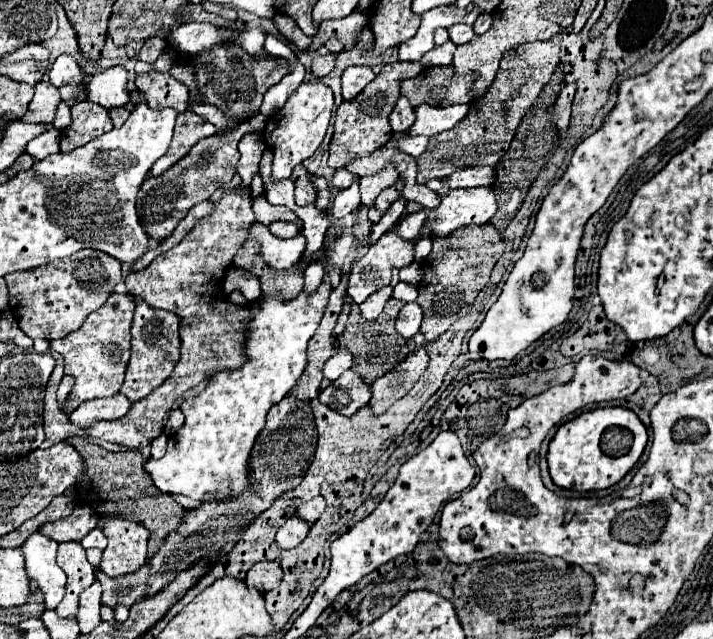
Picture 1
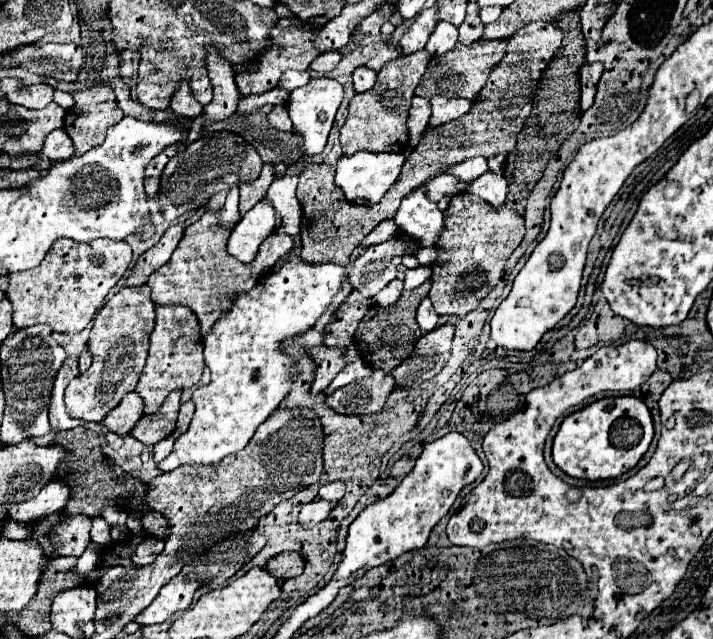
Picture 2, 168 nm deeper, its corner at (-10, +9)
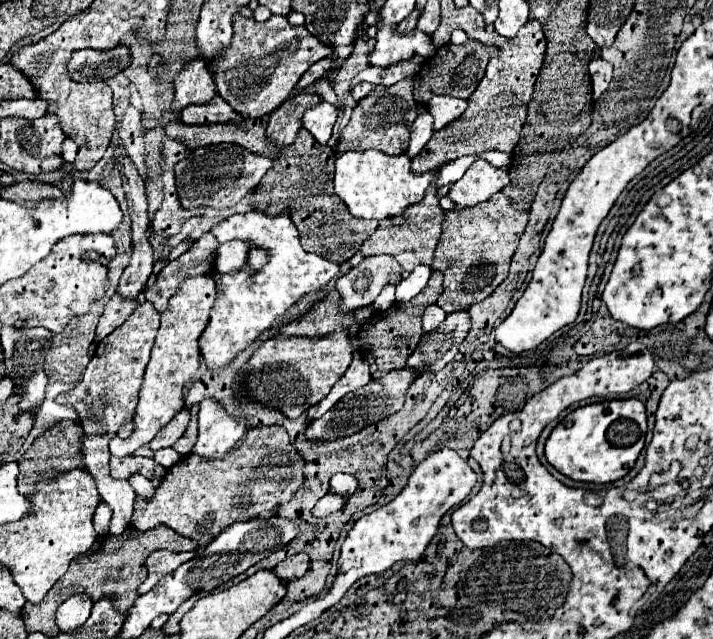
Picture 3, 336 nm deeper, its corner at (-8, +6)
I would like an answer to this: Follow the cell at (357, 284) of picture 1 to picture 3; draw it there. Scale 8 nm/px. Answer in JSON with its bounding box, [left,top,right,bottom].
[335,255,401,309]

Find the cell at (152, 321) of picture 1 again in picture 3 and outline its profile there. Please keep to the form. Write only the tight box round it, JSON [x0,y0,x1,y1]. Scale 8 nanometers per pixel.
[109,275,215,457]

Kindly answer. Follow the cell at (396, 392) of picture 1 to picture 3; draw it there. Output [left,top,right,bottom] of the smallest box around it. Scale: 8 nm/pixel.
[407,311,471,377]

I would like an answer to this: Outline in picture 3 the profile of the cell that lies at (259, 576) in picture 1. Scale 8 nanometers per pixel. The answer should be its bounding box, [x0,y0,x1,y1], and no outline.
[273,553,309,581]

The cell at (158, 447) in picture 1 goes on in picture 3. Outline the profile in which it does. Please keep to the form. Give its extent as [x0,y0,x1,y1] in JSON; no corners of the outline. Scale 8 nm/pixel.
[153,447,181,469]

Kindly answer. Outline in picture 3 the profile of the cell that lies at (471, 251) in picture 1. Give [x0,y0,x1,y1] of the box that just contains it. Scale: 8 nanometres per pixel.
[431,193,529,313]

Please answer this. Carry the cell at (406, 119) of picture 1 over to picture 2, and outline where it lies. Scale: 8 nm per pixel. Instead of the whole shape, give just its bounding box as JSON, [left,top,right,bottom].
[407,96,431,148]

